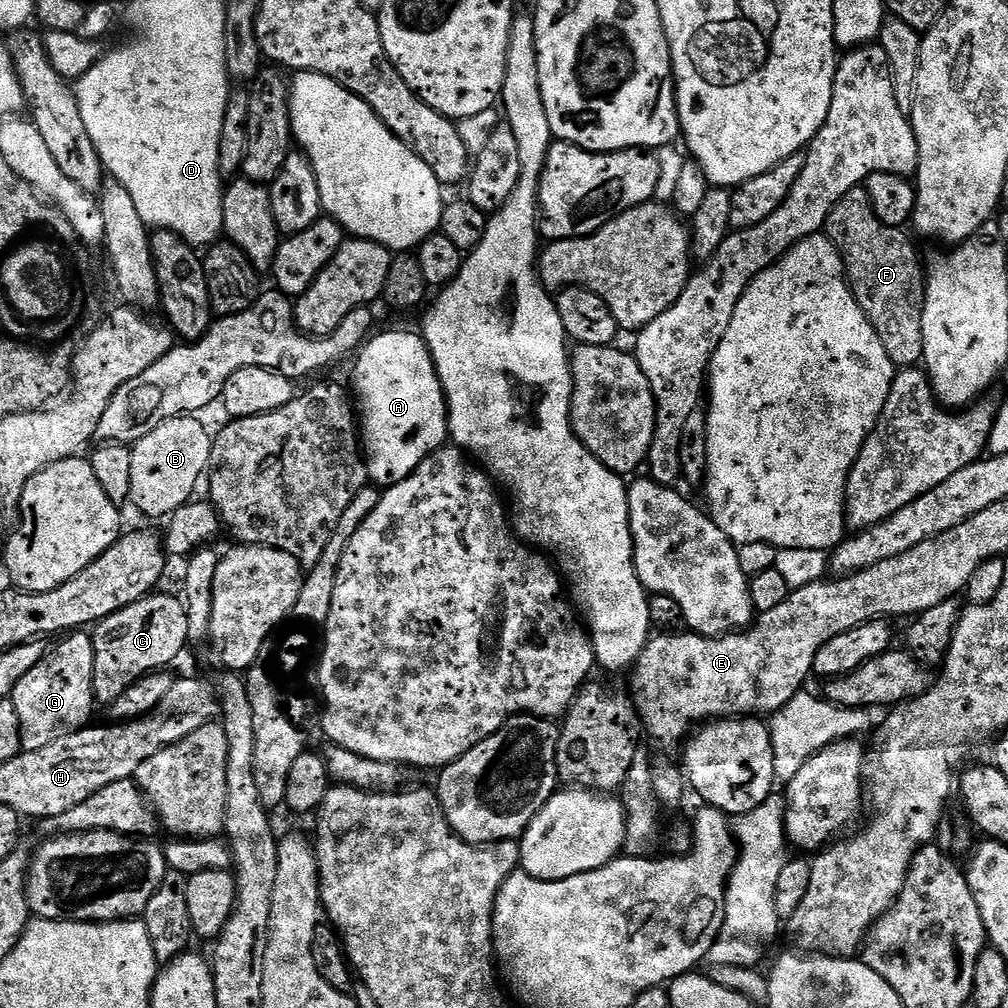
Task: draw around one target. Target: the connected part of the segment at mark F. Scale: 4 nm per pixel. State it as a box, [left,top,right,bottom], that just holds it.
[826,187,926,369]

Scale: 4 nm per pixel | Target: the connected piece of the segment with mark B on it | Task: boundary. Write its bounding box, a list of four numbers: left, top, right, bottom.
[130,415,213,518]

